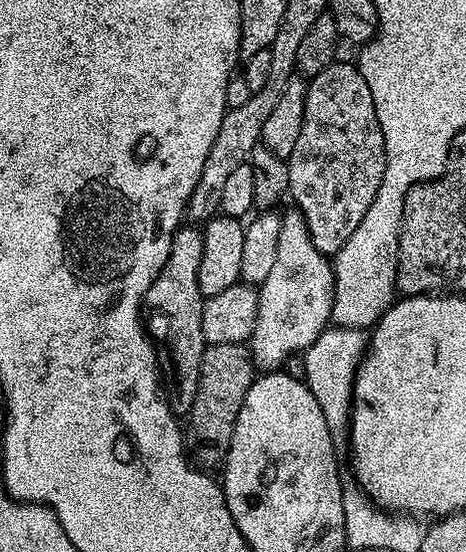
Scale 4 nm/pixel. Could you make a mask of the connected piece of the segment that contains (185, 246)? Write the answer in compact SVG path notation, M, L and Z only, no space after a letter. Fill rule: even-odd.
M183 224L171 235L169 258L165 268L153 280L145 299L146 309L159 310L167 321L167 334L171 337L171 362L175 365L175 382L179 385L179 406L183 412L190 411L191 402L197 392L197 380L201 372L201 360L205 343L201 332L201 312L205 301L197 284L197 268L201 268L201 248L203 231L198 225Z

